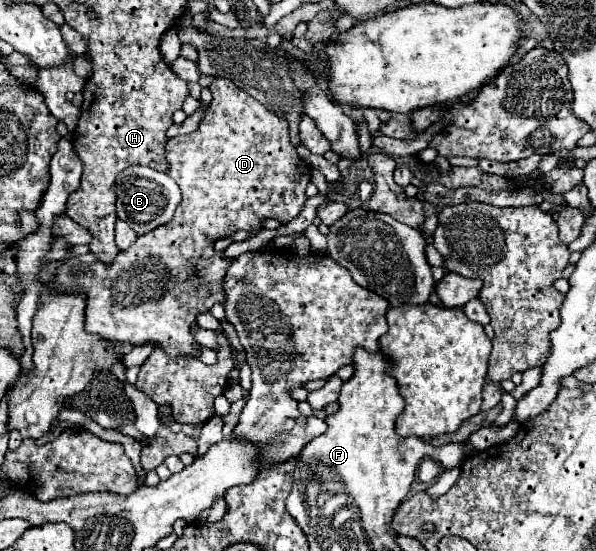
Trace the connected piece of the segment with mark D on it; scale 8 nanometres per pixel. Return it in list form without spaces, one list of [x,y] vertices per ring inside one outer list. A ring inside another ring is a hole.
[[[216,77],[210,85],[212,103],[200,121],[198,131],[190,135],[178,135],[166,143],[166,159],[170,169],[166,171],[182,189],[182,203],[174,211],[174,219],[134,241],[126,251],[120,251],[116,259],[106,265],[92,253],[74,255],[60,263],[54,271],[54,291],[58,293],[82,293],[86,295],[86,321],[84,329],[92,335],[100,335],[110,341],[142,345],[152,341],[162,345],[170,355],[196,355],[196,341],[190,327],[196,325],[196,315],[212,309],[214,303],[224,303],[222,279],[230,265],[222,253],[214,253],[212,241],[236,233],[236,229],[252,229],[252,219],[274,217],[282,223],[300,215],[306,203],[306,185],[310,183],[310,167],[296,153],[290,143],[288,123],[270,113],[262,103],[238,89],[230,79]]]

